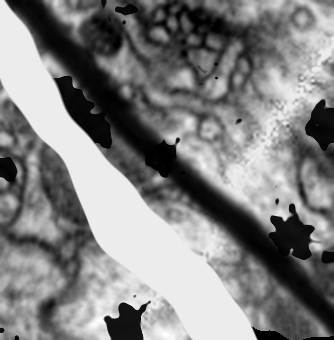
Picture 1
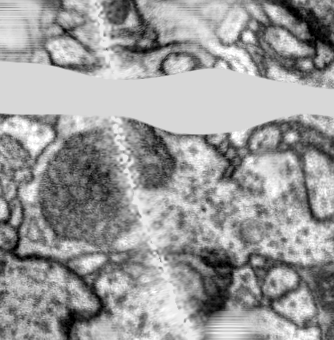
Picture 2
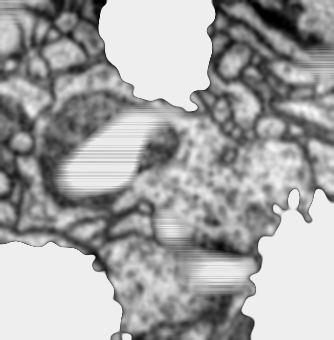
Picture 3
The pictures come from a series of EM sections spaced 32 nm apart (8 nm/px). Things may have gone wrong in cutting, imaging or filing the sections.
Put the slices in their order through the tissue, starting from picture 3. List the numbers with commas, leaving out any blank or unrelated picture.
3, 2, 1

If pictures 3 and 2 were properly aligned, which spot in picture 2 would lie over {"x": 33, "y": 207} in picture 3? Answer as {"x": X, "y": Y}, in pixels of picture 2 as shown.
{"x": 34, "y": 232}

